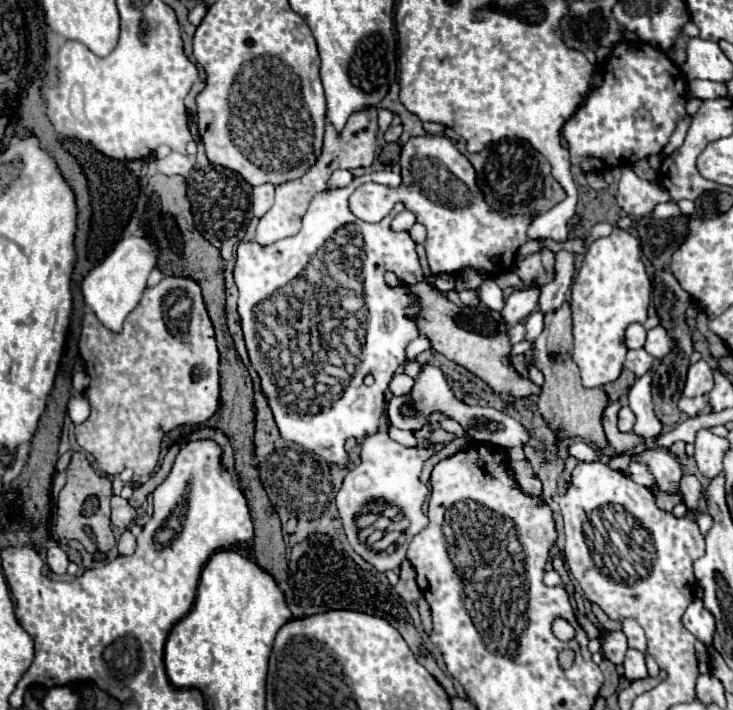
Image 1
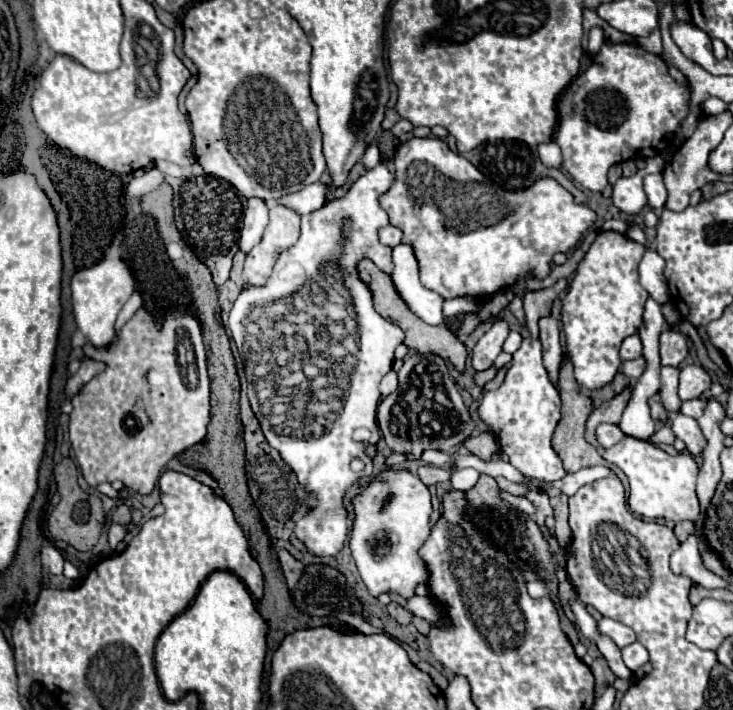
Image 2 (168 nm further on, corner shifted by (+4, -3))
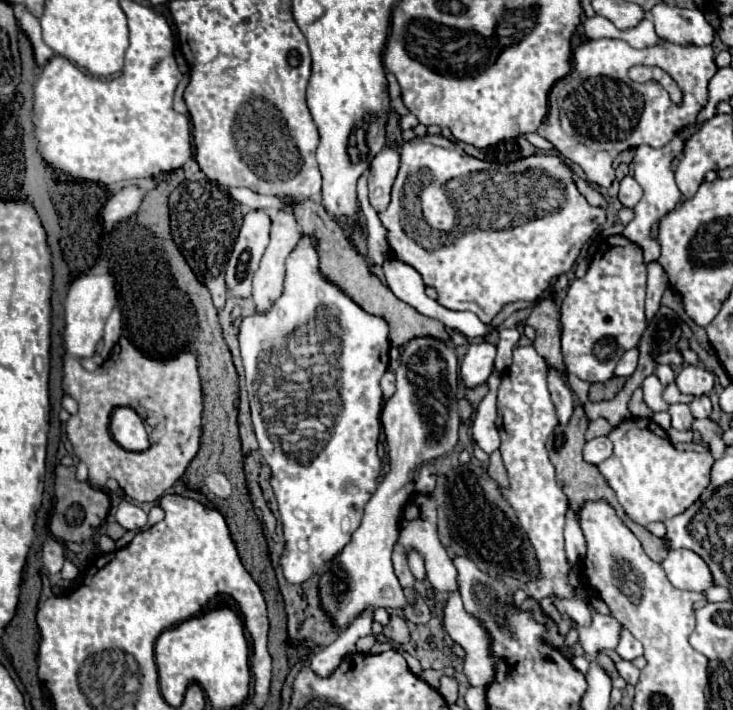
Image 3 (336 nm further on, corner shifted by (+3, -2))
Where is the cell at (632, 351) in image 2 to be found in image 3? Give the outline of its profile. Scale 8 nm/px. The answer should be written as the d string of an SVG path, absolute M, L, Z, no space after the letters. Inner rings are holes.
M633 347L629 351L625 351L625 355L621 357L621 361L617 363L617 369L615 369L615 375L621 375L621 377L629 377L635 369L637 369L637 361L639 361L639 349Z

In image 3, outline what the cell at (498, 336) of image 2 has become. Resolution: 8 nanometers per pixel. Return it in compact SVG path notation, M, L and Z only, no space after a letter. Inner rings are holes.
M489 341L469 345L469 351L467 351L467 355L461 363L461 369L459 369L461 379L467 387L477 387L479 383L487 381L487 377L493 371L495 351L497 351L497 347Z

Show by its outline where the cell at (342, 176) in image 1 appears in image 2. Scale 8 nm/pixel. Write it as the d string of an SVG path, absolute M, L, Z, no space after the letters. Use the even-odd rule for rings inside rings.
M316 182L296 194L282 196L282 198L274 200L274 204L286 204L286 208L294 208L294 212L298 212L302 216L302 214L322 208L326 202L326 194L328 194L328 186L322 182Z

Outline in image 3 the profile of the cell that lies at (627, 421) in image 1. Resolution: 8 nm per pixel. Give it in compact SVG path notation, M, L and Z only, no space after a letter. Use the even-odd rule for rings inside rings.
M595 437L591 441L585 443L585 449L583 449L583 457L585 461L593 463L593 465L599 465L601 461L605 461L613 451L613 443L609 441L609 437Z

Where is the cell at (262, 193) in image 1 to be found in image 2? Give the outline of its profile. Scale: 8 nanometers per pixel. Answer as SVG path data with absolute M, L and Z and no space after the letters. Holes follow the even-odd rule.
M250 198L248 208L244 212L244 228L240 234L240 252L248 254L262 238L262 232L268 224L268 208L264 200Z

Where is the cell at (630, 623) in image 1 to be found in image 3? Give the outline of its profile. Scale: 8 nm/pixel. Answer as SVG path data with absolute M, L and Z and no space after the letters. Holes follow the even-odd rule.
M593 615L589 627L579 627L579 643L587 655L597 655L603 649L615 649L621 635L621 625L611 615Z

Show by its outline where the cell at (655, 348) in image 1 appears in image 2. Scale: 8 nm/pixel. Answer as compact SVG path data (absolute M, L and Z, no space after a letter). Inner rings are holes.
M664 330L660 334L660 358L664 366L680 366L688 356L686 338L676 330Z

